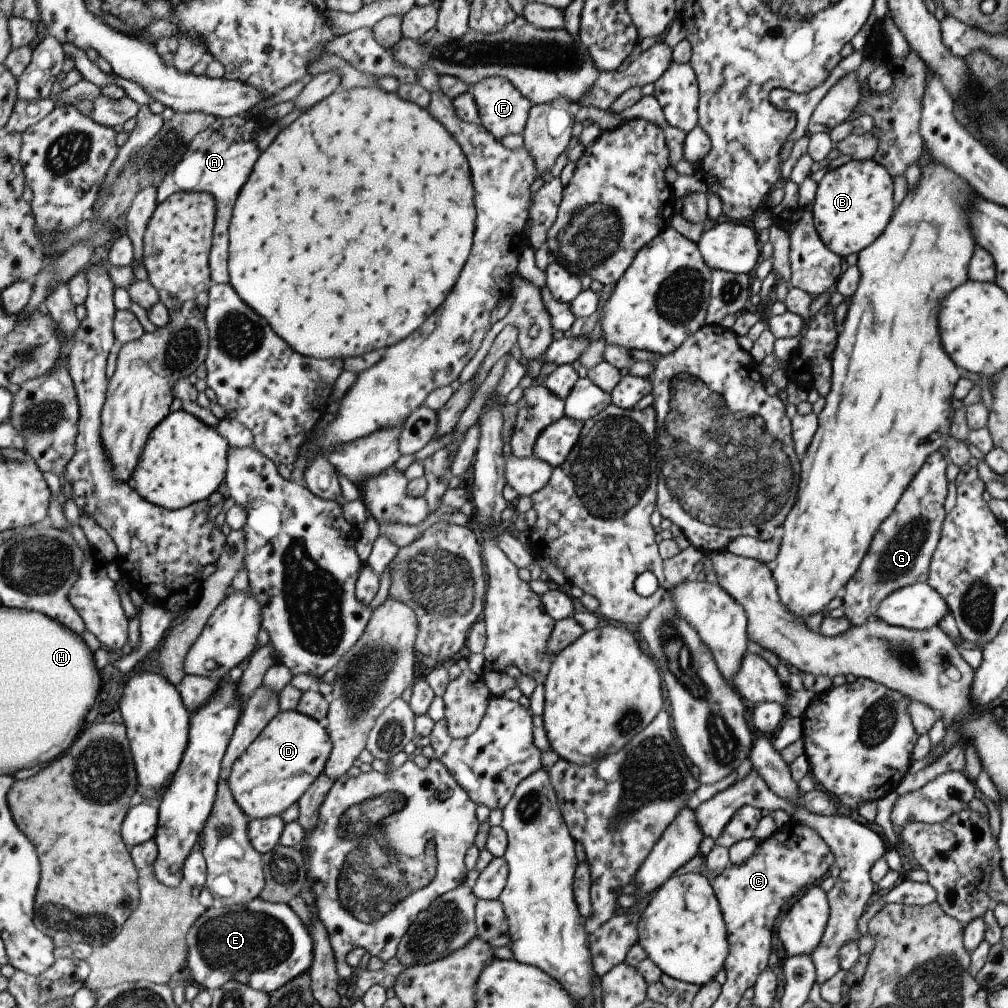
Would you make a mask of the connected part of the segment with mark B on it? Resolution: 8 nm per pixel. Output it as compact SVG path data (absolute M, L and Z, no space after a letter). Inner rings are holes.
M873 159L862 161L851 160L831 169L816 183L815 196L811 208L812 223L819 235L820 241L827 250L841 258L853 252L858 253L862 248L869 246L883 232L896 207L892 195L892 176Z

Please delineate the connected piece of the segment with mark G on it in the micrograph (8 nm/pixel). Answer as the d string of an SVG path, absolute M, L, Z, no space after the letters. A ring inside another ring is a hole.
M942 450L932 452L901 494L893 512L873 534L873 540L870 540L858 569L840 593L844 617L851 625L857 626L874 618L875 609L889 593L913 583L926 582L929 563L946 515L943 500L947 492L947 464L948 460Z

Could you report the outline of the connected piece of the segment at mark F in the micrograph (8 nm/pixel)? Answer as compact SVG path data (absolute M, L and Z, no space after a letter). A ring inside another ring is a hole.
M489 77L476 82L469 90L476 104L479 123L496 141L522 133L532 104L508 80Z

